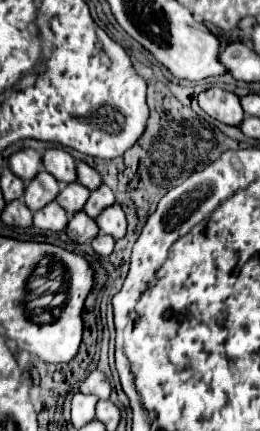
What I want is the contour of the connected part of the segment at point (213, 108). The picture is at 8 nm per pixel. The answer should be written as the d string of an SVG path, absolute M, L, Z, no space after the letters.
M208 88L198 96L200 108L212 116L214 120L230 126L240 126L244 120L244 110L240 106L240 98L234 92L226 92L222 88Z

